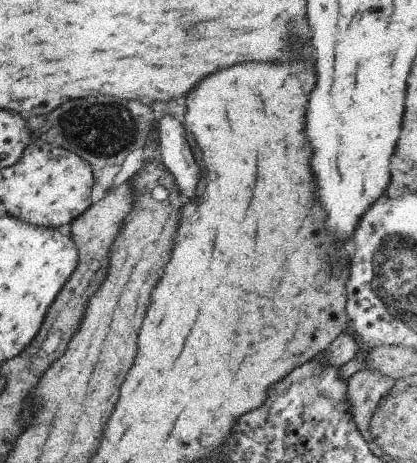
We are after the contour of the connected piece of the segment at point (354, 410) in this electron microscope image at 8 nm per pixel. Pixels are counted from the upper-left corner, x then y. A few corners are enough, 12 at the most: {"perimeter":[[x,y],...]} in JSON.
{"perimeter":[[369,368],[346,381],[352,422],[367,443],[369,422],[392,379]]}

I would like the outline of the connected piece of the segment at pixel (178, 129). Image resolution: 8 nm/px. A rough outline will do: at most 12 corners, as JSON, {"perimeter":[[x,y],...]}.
{"perimeter":[[183,119],[156,122],[162,165],[193,196],[199,168],[183,140]]}

